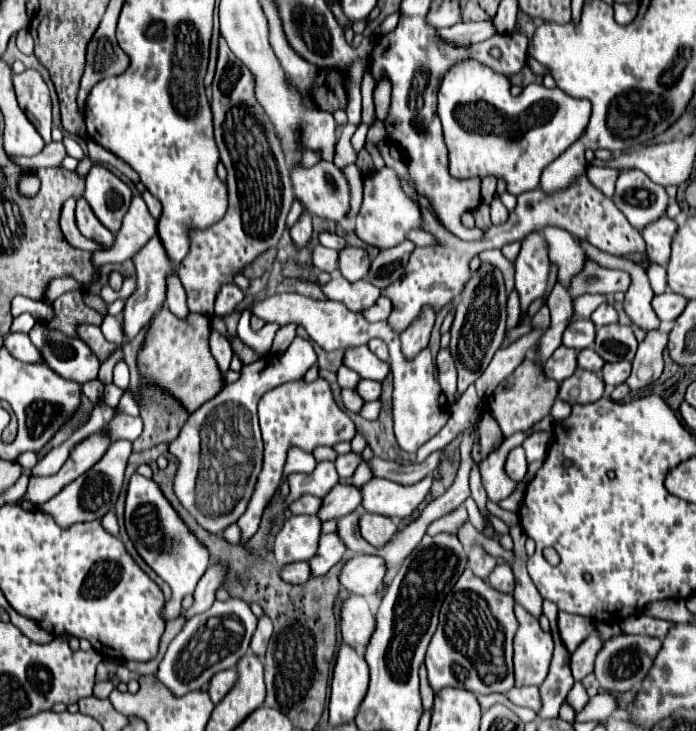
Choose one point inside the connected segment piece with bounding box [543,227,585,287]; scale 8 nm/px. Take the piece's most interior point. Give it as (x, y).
(563, 250)

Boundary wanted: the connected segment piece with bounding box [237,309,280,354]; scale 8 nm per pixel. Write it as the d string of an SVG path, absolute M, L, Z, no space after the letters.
M245 309L237 323L237 336L257 353L269 353L275 333L280 326L276 323L266 323L261 330L255 332L249 327L249 319L251 319L251 311Z

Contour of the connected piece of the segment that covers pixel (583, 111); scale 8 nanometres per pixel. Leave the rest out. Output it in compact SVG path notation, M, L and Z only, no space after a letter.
M461 59L445 71L437 99L437 115L443 125L443 139L449 153L449 173L455 179L483 179L493 175L507 183L507 193L511 195L537 189L543 169L583 135L591 115L591 103L587 99L573 99L557 87L547 89L539 83L531 83L521 95L513 97L509 91L509 79L475 59Z

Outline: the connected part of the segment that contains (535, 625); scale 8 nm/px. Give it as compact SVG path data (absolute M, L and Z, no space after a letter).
M515 603L514 612L519 622L513 639L515 685L541 685L553 657L551 633L545 633L539 621L518 603Z

